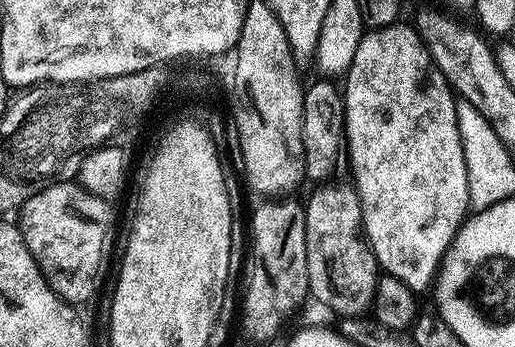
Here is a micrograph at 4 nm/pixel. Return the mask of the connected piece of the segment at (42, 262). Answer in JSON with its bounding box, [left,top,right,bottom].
[18,181,113,304]

